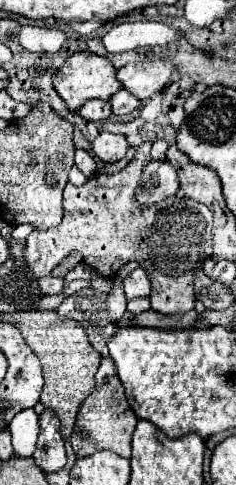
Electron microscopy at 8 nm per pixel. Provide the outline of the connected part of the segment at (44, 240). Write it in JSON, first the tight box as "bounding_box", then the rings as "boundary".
{"bounding_box":[24,142,212,314],"boundary":[[[152,142],[140,144],[132,162],[112,176],[96,174],[84,186],[68,184],[64,188],[62,224],[44,232],[34,230],[26,244],[24,258],[30,260],[34,278],[48,276],[70,252],[80,252],[84,262],[106,278],[114,278],[126,262],[136,260],[150,276],[154,312],[184,314],[194,308],[194,274],[212,256],[212,216],[206,206],[190,202],[186,196],[174,196],[150,208],[134,202],[140,174],[150,162],[150,148]]]}

